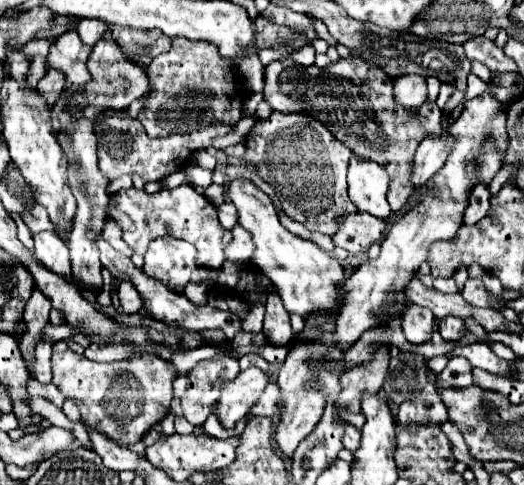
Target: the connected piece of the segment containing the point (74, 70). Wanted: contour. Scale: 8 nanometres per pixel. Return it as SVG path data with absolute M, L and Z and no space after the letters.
M70 29L64 35L60 35L60 39L50 47L46 67L54 67L54 69L60 69L62 73L66 73L68 87L74 83L82 85L90 79L90 73L86 69L90 51L92 51L92 47L84 45L80 41L78 33L74 29Z

